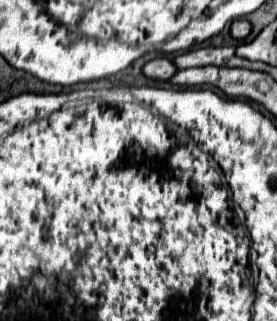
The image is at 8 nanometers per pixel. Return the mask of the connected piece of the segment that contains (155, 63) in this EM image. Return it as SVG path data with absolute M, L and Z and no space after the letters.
M158 57L144 65L144 75L150 79L158 79L158 81L168 81L170 77L176 75L176 71L178 69L170 57Z

